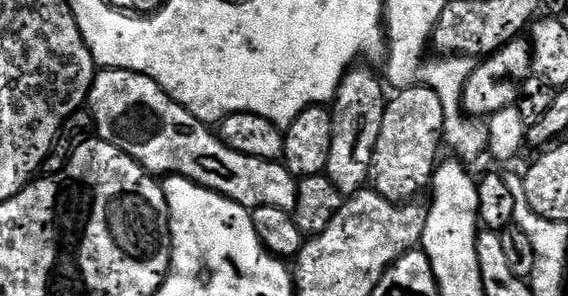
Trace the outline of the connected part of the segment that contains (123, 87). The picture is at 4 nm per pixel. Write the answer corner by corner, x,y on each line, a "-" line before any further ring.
106,68
97,71
94,82
90,86
90,94
88,95
88,103
86,105
89,112
92,113
94,122
96,123
95,135
99,139
110,142
114,146
118,146
118,150
122,150
130,158
134,158
144,169
157,178
167,178
169,176
184,176
188,180
193,180
195,184
201,184
203,188
214,190
218,194
222,194
227,200
232,200
236,204
241,204
246,209
254,209
258,206
278,206
278,210
286,210
293,212
296,209
296,186
297,177
290,174
290,170
285,168
283,163
275,160
263,160
262,158
250,158
250,154
238,154
238,150
230,150
221,142
219,135
209,125
203,124
198,118
194,118
194,114
190,114
190,110
186,110
178,102
174,102
174,98
170,98
166,94
166,90
162,90
162,86
158,86
158,82
154,82
150,78
146,78
137,72
130,70
118,70
117,68

